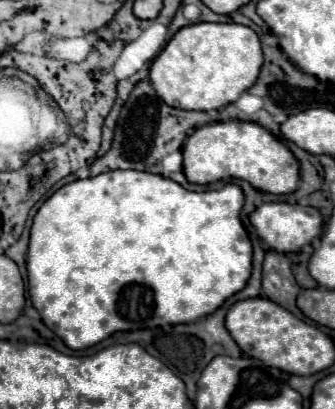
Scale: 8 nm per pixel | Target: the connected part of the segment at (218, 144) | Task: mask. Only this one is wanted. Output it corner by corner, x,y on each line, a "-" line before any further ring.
251,121
211,123
195,129
183,145
183,173
191,183
199,185
229,177
243,179
255,189
273,195
293,193
299,183
299,163
293,153
265,127

